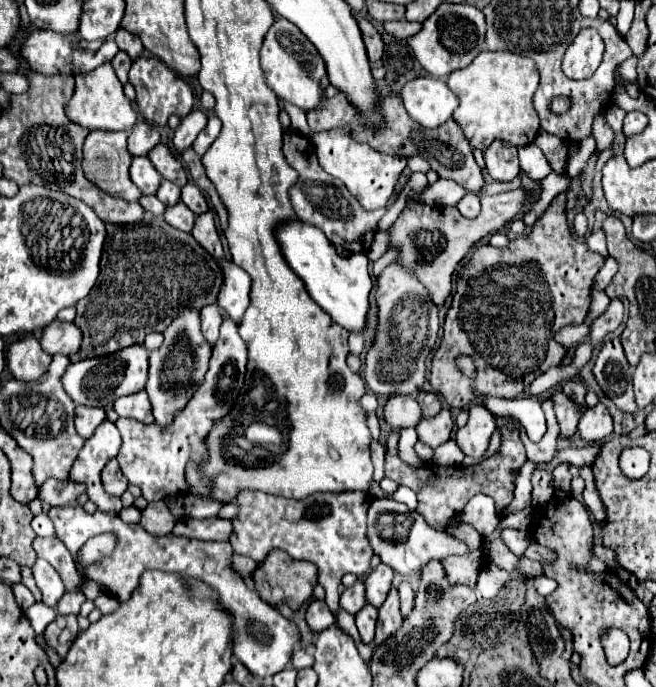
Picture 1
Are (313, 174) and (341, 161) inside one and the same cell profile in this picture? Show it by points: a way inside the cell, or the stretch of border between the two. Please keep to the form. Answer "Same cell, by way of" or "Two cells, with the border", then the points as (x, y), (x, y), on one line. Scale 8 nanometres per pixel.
Two cells, with the border (310, 138), (314, 145), (314, 152), (317, 154), (319, 165), (336, 180), (342, 181), (343, 185), (349, 190), (349, 193), (357, 199), (365, 211)

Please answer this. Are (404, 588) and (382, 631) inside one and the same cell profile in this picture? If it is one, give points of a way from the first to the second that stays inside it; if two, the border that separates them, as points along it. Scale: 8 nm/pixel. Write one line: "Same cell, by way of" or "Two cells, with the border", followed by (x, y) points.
Two cells, with the border (398, 589), (400, 612), (404, 618)

